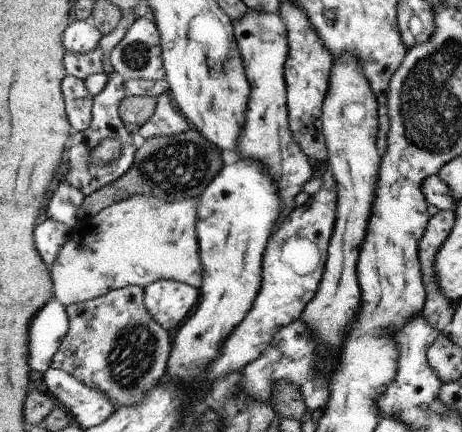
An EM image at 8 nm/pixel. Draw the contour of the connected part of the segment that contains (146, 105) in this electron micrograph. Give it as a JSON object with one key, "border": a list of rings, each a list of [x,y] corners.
{"border":[[[126,96],[121,103],[121,114],[127,131],[133,136],[153,117],[157,109],[156,97]]]}

